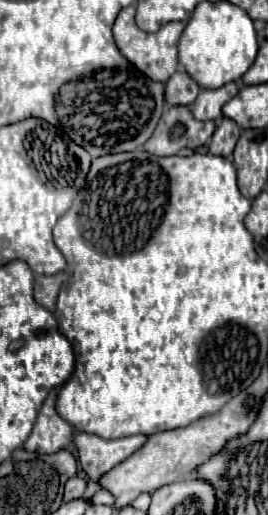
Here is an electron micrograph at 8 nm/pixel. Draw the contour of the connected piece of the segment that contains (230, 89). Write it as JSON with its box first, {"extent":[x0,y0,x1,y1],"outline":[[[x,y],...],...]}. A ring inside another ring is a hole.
{"extent":[189,83,239,121],"outline":[[[227,83],[219,89],[203,89],[201,95],[189,105],[189,109],[195,115],[195,119],[199,119],[199,121],[209,121],[209,119],[217,121],[223,117],[221,107],[229,99],[233,99],[233,95],[237,95],[237,91],[239,91],[239,87],[235,83]]]}

